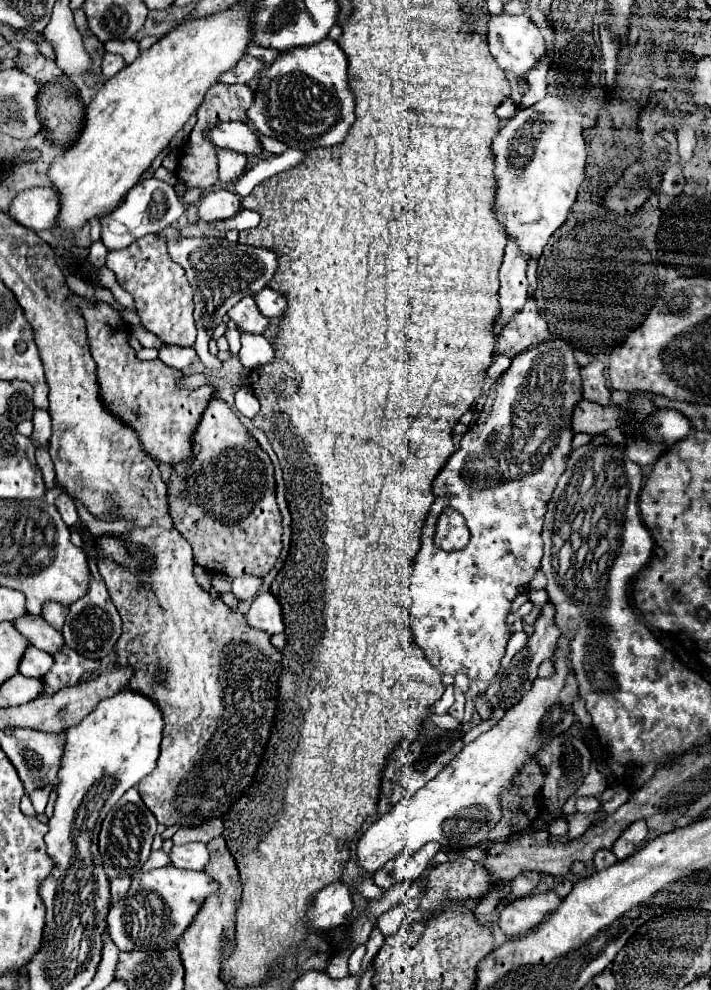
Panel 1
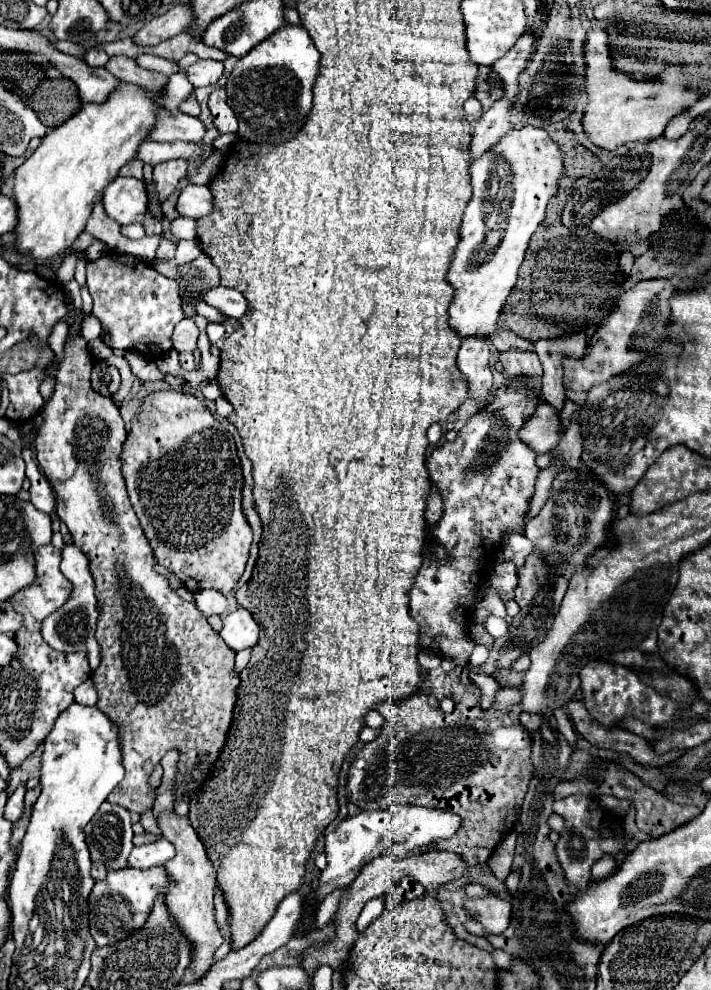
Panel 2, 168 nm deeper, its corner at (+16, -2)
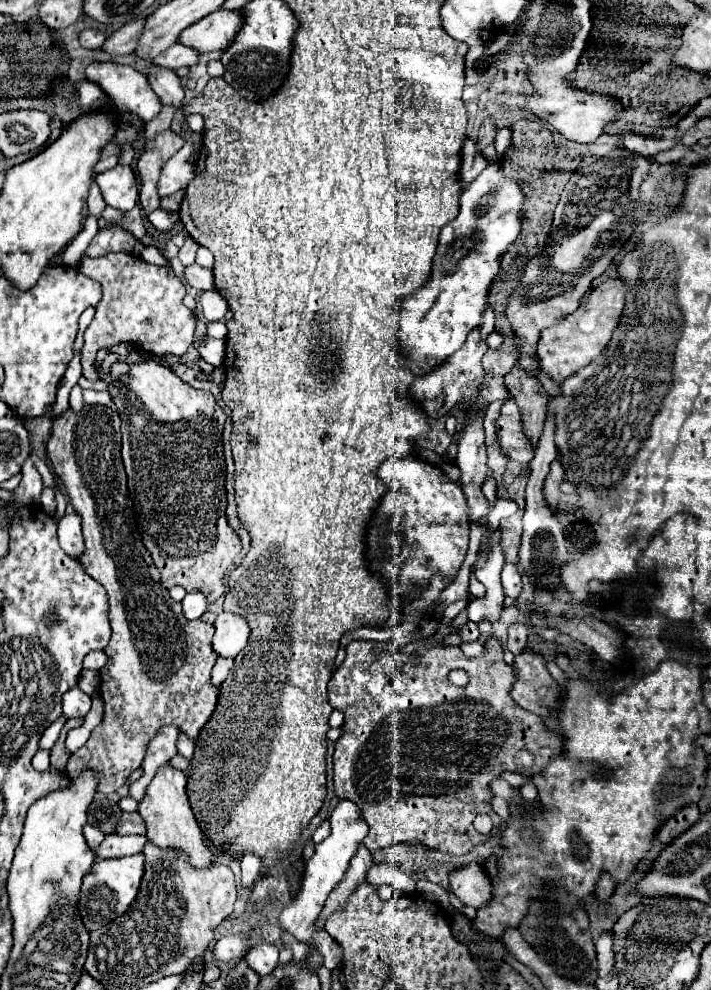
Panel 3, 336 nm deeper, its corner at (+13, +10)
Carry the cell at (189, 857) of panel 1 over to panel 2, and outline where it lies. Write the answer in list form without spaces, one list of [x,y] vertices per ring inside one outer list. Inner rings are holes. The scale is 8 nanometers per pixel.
[[[158,839],[156,843],[134,847],[132,853],[128,855],[128,867],[148,869],[154,865],[164,865],[168,859],[172,859],[172,855],[174,855],[172,843],[168,843],[166,839]]]

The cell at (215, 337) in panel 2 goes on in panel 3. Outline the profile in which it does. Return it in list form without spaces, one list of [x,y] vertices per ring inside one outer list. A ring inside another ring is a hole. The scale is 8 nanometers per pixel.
[[[205,291],[199,297],[203,317],[207,321],[221,321],[227,313],[227,301],[217,291]]]

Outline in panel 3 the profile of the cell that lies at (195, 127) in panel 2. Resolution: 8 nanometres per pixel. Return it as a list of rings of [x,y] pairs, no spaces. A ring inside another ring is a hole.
[[[101,61],[101,63],[89,63],[87,69],[85,69],[85,77],[91,81],[91,83],[97,83],[105,93],[107,97],[119,105],[121,109],[129,111],[131,115],[139,117],[143,123],[149,123],[151,119],[155,119],[161,111],[163,111],[163,103],[161,99],[155,95],[155,91],[149,87],[149,81],[143,73],[139,73],[137,69],[133,67],[127,67],[127,65],[119,65],[119,63],[111,63],[111,61]]]

